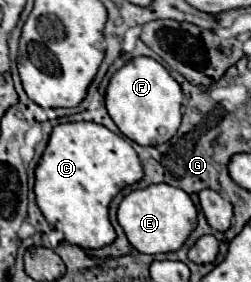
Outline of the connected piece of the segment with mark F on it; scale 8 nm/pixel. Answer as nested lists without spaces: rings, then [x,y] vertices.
[[[134,57],[118,69],[106,89],[106,109],[122,135],[138,145],[162,145],[180,127],[182,89],[164,65],[150,57]]]

